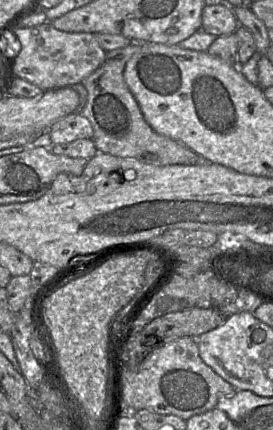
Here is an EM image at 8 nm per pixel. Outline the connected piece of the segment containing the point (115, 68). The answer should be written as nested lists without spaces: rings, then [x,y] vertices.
[[[132,41],[124,48],[106,52],[100,67],[81,82],[87,91],[86,104],[81,114],[92,125],[97,152],[120,158],[134,158],[155,166],[196,165],[206,162],[182,143],[153,131],[145,121],[136,99],[124,81],[125,65],[141,50],[141,46],[142,42]]]

